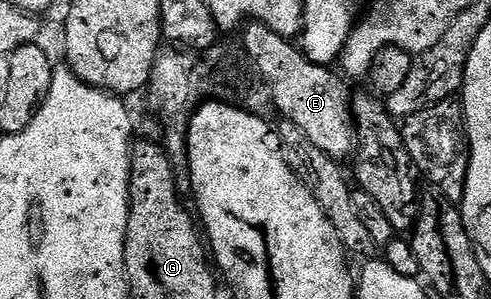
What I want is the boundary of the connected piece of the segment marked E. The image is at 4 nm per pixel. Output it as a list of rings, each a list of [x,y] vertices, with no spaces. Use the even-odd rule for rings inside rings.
[[[253,21],[245,29],[244,49],[263,81],[267,81],[280,118],[299,125],[299,129],[303,129],[303,133],[307,133],[309,140],[315,144],[315,149],[338,161],[345,161],[348,155],[350,158],[357,146],[350,84],[332,66],[324,67],[308,59],[296,42],[284,39],[266,23]]]

